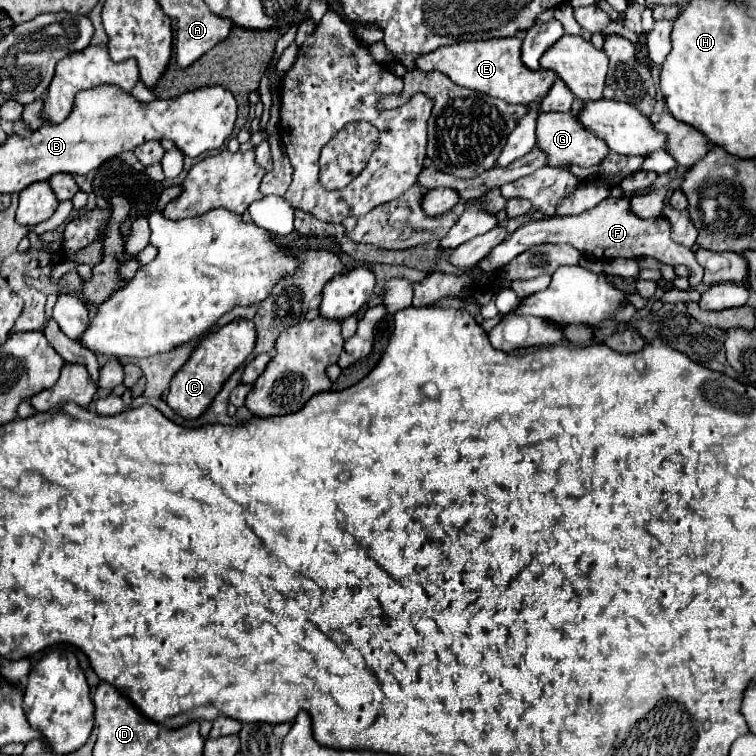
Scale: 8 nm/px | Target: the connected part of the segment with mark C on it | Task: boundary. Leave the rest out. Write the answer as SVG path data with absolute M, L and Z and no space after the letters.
M233 321L219 331L203 337L189 357L189 361L173 375L171 389L165 397L167 405L179 413L185 419L197 419L207 411L215 395L221 391L223 383L229 379L229 375L249 357L249 353L255 347L255 327L251 321Z

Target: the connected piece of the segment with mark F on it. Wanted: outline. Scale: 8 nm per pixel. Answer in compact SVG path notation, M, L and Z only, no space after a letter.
M613 197L601 201L597 207L575 215L575 217L547 217L539 221L529 221L515 229L505 241L501 241L483 261L477 265L479 275L491 277L493 273L501 271L503 265L507 265L511 259L515 259L519 253L531 249L533 245L541 243L569 243L573 245L579 253L595 257L599 261L615 259L615 257L631 257L631 259L641 259L641 257L655 257L661 263L667 265L685 265L689 269L689 285L695 289L701 285L703 279L703 267L697 263L695 253L679 243L675 243L669 235L669 219L665 217L655 217L655 219L639 219L631 211L631 203L625 197Z

